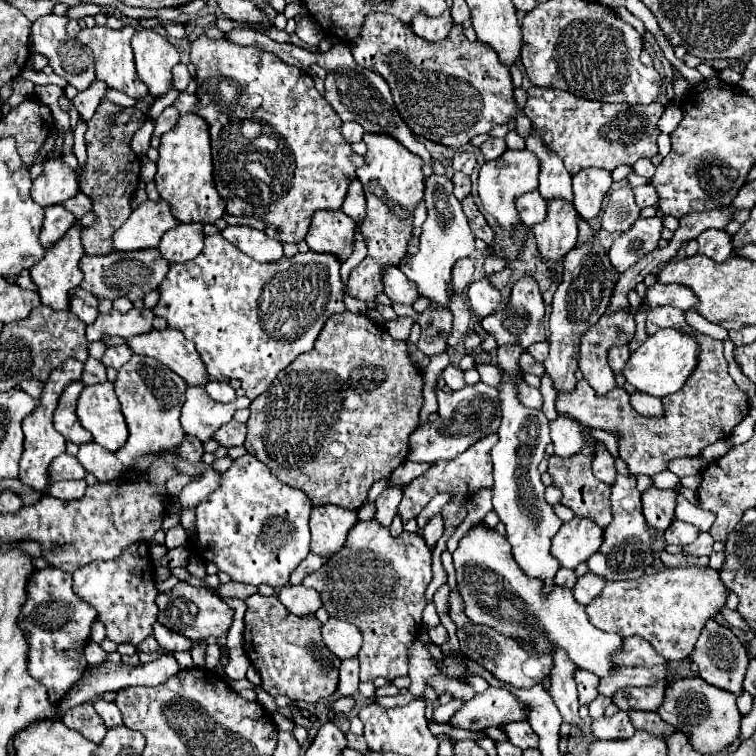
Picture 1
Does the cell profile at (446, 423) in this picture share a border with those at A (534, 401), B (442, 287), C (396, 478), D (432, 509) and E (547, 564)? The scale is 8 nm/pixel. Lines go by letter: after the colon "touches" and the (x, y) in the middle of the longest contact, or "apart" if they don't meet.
A: apart
B: apart
C: touches (418, 462)
D: apart
E: touches (500, 409)

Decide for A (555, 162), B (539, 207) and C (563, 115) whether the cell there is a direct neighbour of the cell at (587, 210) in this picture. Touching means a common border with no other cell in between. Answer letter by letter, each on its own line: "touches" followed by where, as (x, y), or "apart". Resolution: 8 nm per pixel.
A: touches (571, 189)
B: apart
C: touches (592, 167)

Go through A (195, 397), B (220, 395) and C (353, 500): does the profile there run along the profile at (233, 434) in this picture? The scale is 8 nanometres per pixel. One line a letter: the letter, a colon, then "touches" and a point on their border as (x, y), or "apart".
A: touches (221, 427)
B: apart
C: touches (245, 434)

